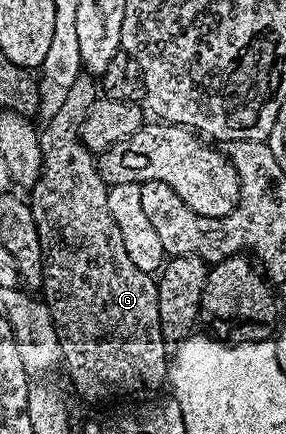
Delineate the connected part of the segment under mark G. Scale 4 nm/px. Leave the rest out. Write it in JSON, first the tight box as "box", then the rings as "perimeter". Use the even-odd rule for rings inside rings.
{"box":[28,74,168,404],"perimeter":[[[81,74],[62,93],[62,101],[54,112],[54,117],[38,133],[40,150],[42,151],[42,172],[34,187],[29,189],[28,203],[30,213],[36,222],[38,241],[42,251],[42,288],[46,305],[52,310],[54,325],[58,331],[58,341],[62,347],[62,364],[74,383],[74,388],[90,404],[102,404],[105,400],[118,400],[121,396],[142,396],[145,392],[154,392],[161,384],[168,380],[168,341],[162,336],[160,330],[160,310],[158,309],[158,285],[155,277],[149,272],[140,270],[132,258],[128,258],[128,250],[124,246],[124,238],[120,238],[120,226],[116,226],[116,218],[108,210],[108,186],[100,178],[98,162],[95,153],[89,152],[82,141],[82,123],[88,118],[88,110],[100,99],[100,88],[95,77],[89,74]]]}

